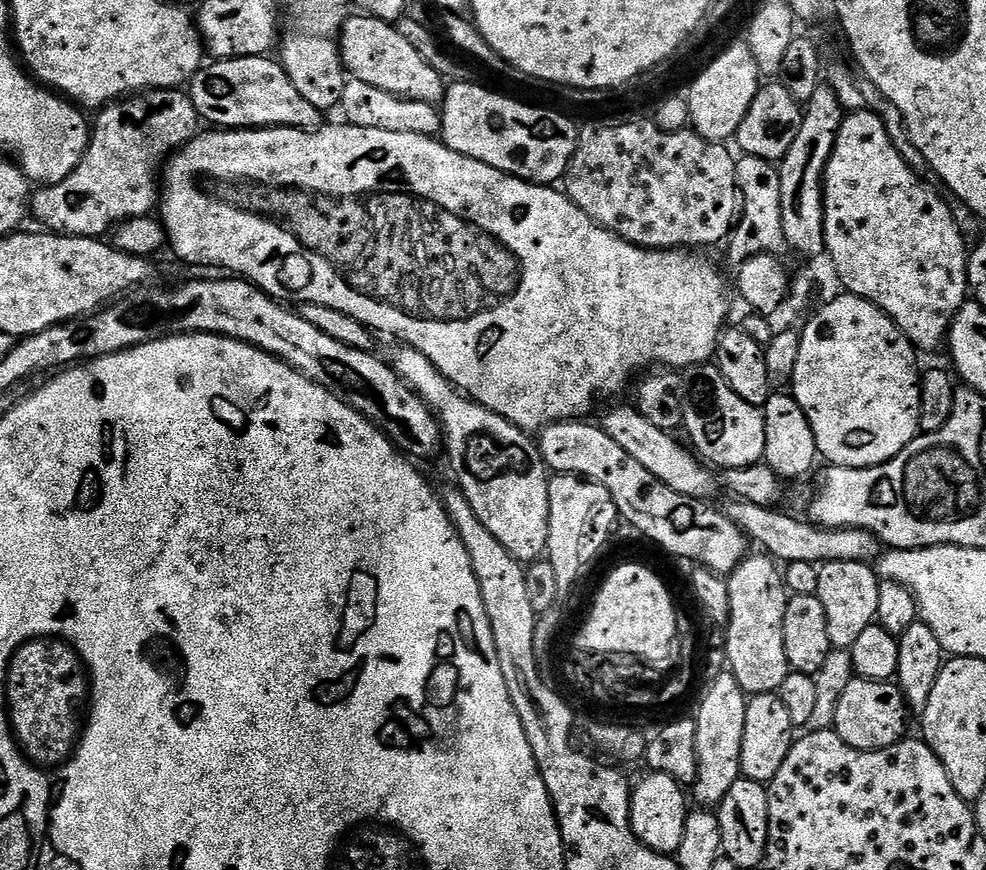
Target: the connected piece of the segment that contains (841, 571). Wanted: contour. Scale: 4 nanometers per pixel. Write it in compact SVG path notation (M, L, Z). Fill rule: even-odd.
M862 560L821 563L819 570L816 596L822 602L822 610L826 610L826 627L830 630L830 642L833 649L850 650L858 639L858 634L862 634L866 626L877 623L881 577L871 563Z

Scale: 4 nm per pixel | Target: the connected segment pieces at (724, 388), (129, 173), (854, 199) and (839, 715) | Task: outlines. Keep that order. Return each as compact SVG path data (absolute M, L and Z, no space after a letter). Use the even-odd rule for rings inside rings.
M715 363L694 364L683 369L682 384L683 387L684 384L688 387L688 396L692 399L684 404L682 428L683 431L688 431L688 436L692 439L691 447L709 465L723 470L750 467L763 461L766 450L764 413L757 405L738 398L738 394L730 390L726 378L722 378Z
M154 88L143 94L121 98L104 105L97 116L100 117L94 120L88 148L76 169L62 182L37 187L31 193L31 215L36 215L40 223L37 225L53 234L104 238L117 224L139 216L153 215L158 208L158 173L162 165L202 131L202 121L191 95L175 88Z
M865 110L845 115L824 171L826 256L837 271L843 291L881 308L921 353L932 352L945 343L952 320L970 296L970 248L964 245L965 233L956 225L952 204L944 201L924 179L902 158L877 112Z
M854 678L838 698L833 718L834 730L842 742L846 742L846 746L863 752L882 750L905 739L904 712L906 713L904 694L895 683Z

